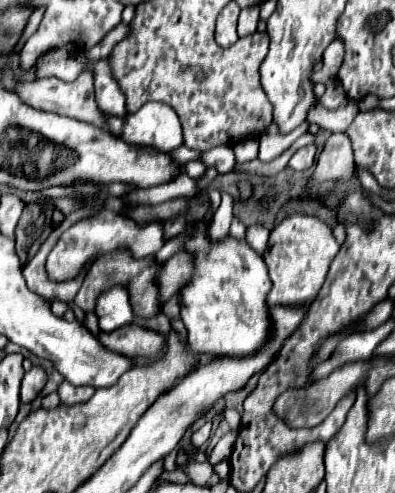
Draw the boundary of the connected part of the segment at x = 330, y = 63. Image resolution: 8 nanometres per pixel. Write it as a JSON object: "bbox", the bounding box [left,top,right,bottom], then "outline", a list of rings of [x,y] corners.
{"bbox":[312,39,345,85],"outline":[[[335,39],[323,53],[323,66],[318,72],[312,75],[312,82],[314,84],[323,83],[327,85],[328,78],[336,78],[338,70],[342,64],[345,50],[342,40]]]}

